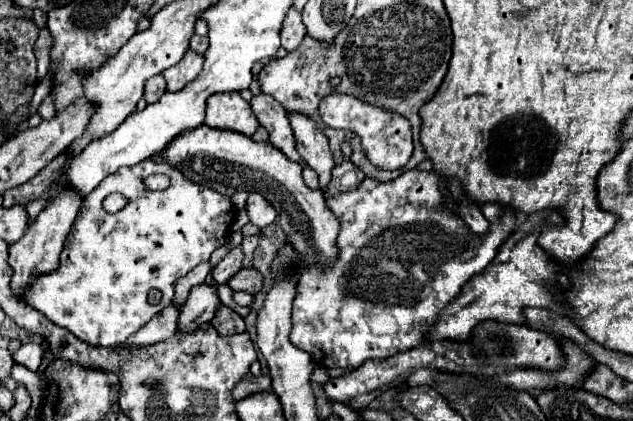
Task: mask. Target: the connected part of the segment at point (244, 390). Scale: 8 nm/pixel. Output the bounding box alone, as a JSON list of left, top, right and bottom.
[234,374,272,400]

